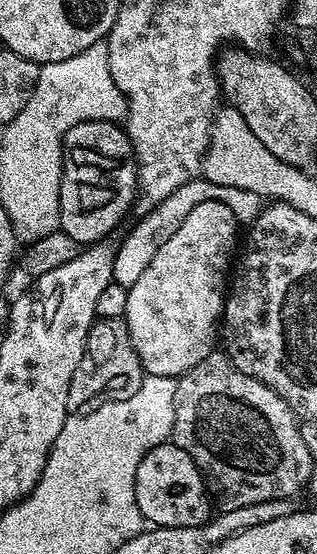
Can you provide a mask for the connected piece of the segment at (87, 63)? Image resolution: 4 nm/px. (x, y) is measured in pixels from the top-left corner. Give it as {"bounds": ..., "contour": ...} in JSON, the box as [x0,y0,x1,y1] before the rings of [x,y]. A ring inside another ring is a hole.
{"bounds":[31,41,127,131],"contour":[[[103,41],[64,61],[42,64],[31,95],[39,95],[39,99],[59,99],[59,103],[43,103],[43,107],[51,111],[51,115],[47,115],[47,123],[55,123],[55,127],[59,127],[59,123],[67,123],[67,131],[85,121],[120,122],[127,114],[127,99],[123,91],[117,89],[109,73],[108,47]],[[38,87],[43,87],[43,91]]]}

